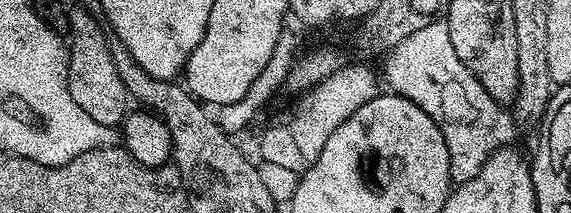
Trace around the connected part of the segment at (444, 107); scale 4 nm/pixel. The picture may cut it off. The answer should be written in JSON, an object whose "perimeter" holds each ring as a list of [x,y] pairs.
{"perimeter":[[[435,19],[390,49],[386,57],[386,81],[393,94],[420,105],[436,121],[448,146],[451,182],[457,185],[471,180],[492,152],[512,141],[516,124],[513,114],[486,89],[482,95],[454,95],[455,53],[446,21]]]}

